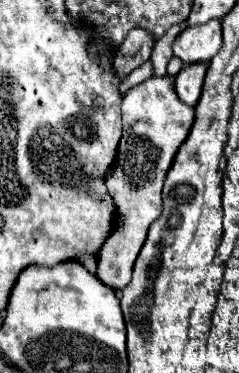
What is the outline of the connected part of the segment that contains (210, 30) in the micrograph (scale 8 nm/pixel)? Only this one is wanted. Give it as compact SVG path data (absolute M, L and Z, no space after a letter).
M210 20L196 28L186 28L172 44L174 56L184 64L210 62L222 46L222 28L218 20Z

